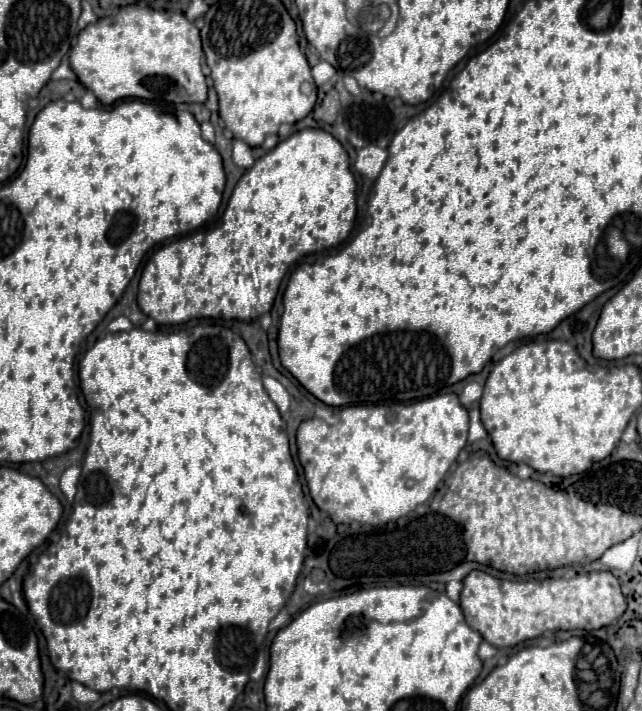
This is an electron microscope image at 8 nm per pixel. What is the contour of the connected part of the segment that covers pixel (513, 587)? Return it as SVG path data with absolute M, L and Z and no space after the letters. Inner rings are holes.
M474 570L464 578L460 606L468 626L496 648L510 648L538 638L544 630L598 630L626 612L626 598L612 572L588 572L582 578L582 586L580 578L510 582Z

